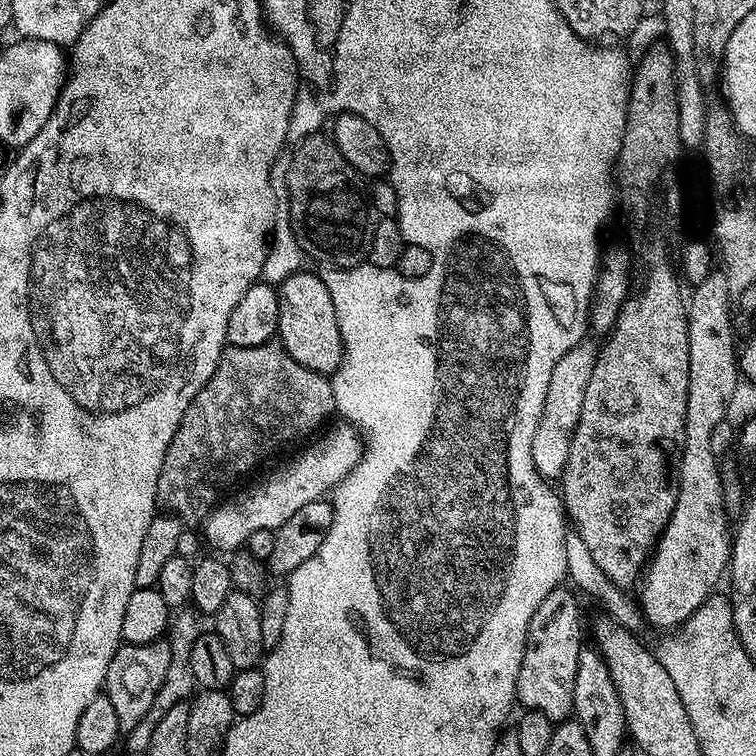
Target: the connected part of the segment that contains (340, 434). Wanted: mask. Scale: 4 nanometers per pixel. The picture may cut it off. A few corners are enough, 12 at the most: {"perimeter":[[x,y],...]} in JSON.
{"perimeter":[[351,426],[218,503],[207,542],[237,551],[325,499],[362,459]]}

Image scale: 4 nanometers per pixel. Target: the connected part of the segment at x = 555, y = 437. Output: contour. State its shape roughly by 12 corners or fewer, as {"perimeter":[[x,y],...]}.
{"perimeter":[[597,349],[562,356],[530,452],[545,481],[570,458]]}

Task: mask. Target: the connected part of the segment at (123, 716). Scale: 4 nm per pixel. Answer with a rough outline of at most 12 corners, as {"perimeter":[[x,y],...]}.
{"perimeter":[[121,643],[102,689],[121,733],[154,705],[171,646]]}

